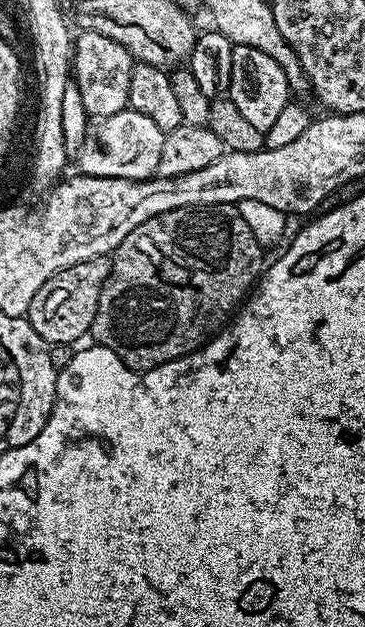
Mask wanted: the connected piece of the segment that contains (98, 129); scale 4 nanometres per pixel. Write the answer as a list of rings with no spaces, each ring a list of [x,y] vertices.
[[[129,107],[118,115],[101,117],[89,124],[82,147],[74,156],[74,163],[85,177],[146,181],[157,172],[164,137],[161,129],[150,119],[146,119],[146,115]]]

